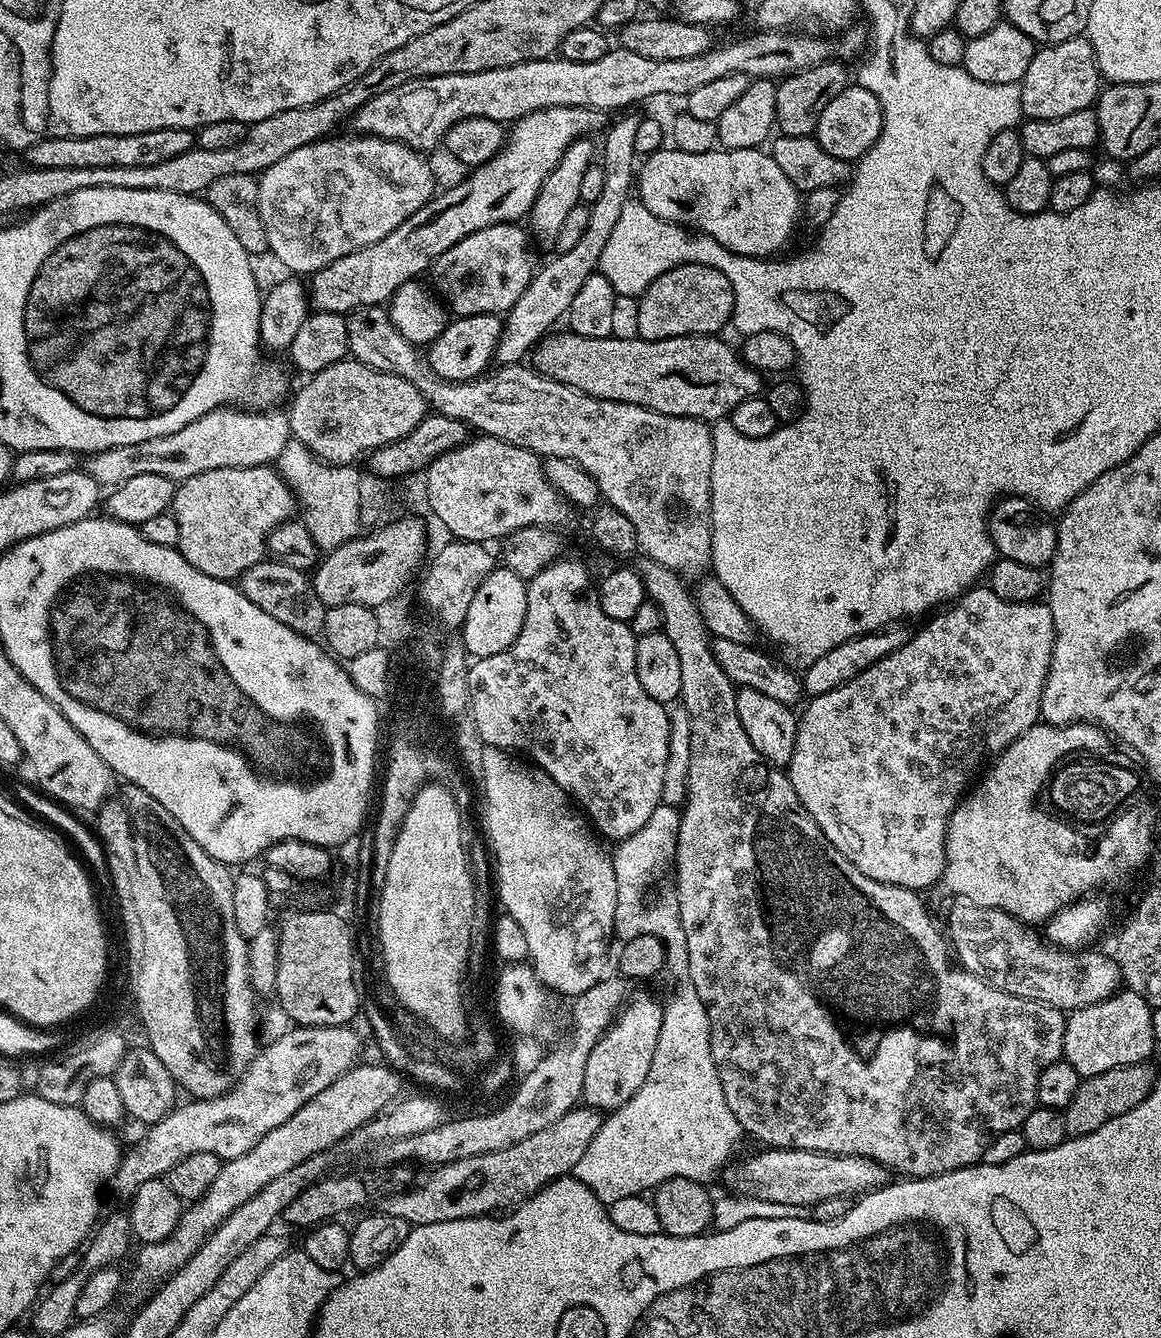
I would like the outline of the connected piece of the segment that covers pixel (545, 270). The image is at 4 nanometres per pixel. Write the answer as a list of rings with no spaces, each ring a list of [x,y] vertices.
[[[632,114],[621,115],[624,117],[616,122],[614,120],[603,133],[605,136],[604,148],[602,144],[602,163],[606,183],[602,186],[598,202],[590,205],[590,222],[586,225],[582,238],[571,250],[553,255],[553,260],[546,261],[544,265],[541,263],[535,269],[529,285],[522,291],[521,297],[503,317],[494,357],[497,365],[521,363],[536,345],[559,325],[556,323],[567,317],[575,294],[585,285],[586,278],[590,278],[599,269],[602,250],[618,223],[618,217],[622,215],[622,206],[626,206],[633,195],[634,177],[638,172],[638,153],[634,148],[634,137],[637,135],[641,117],[628,115]]]

